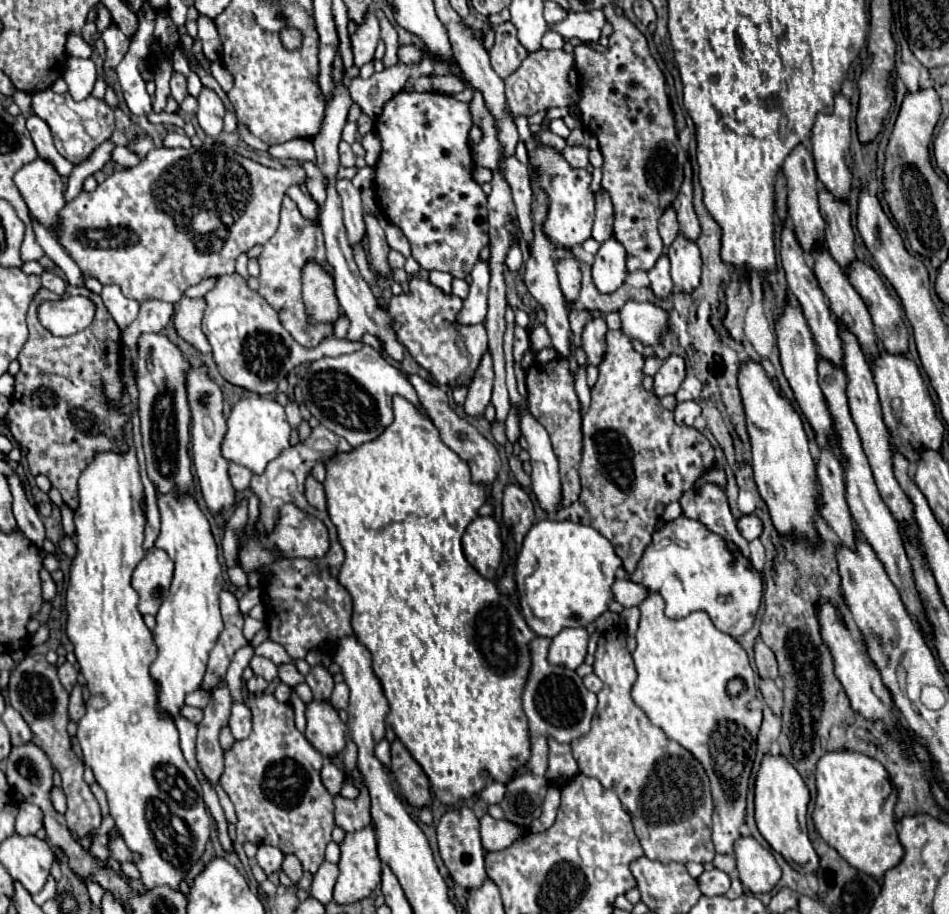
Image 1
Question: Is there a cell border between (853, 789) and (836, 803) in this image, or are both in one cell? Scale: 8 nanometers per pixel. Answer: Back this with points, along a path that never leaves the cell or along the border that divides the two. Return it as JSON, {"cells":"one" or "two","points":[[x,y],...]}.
{"cells":"one","points":[[845,796]]}

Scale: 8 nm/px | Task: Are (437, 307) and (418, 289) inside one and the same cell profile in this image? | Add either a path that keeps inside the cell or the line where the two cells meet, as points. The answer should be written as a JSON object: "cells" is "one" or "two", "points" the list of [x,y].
{"cells":"one","points":[[427,298]]}

